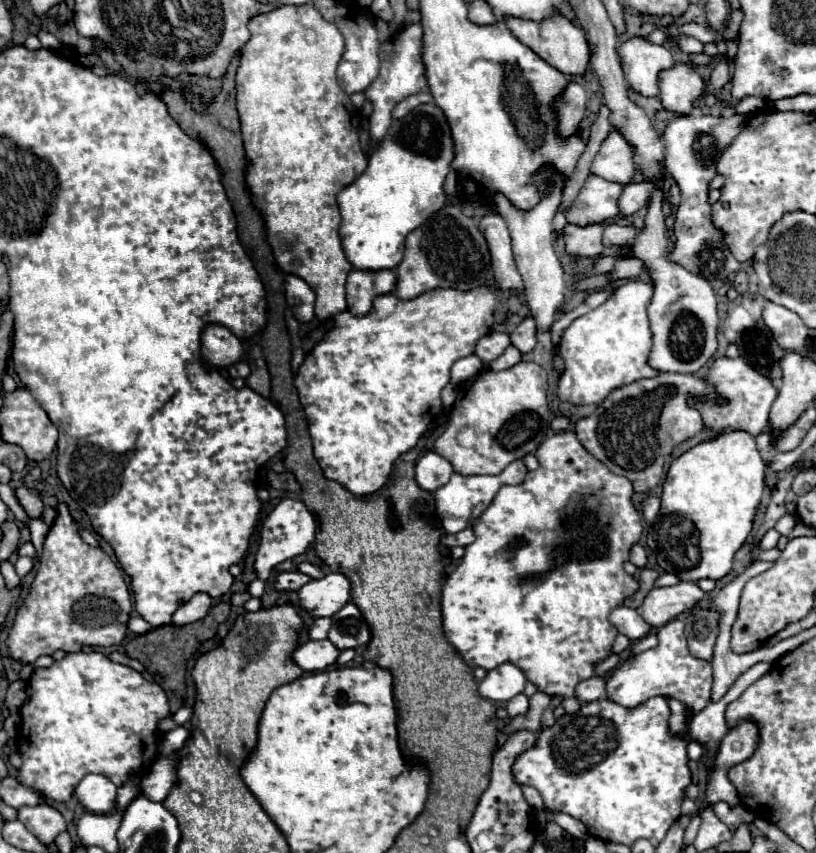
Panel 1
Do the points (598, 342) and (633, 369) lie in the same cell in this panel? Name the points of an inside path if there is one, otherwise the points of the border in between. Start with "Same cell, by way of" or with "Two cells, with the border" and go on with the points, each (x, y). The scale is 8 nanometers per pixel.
Same cell, by way of (613, 361)

